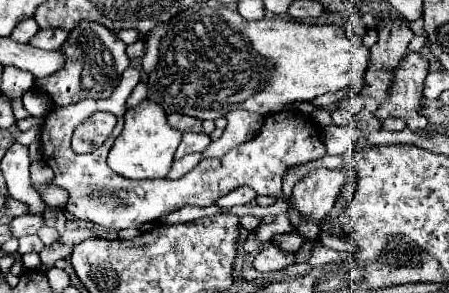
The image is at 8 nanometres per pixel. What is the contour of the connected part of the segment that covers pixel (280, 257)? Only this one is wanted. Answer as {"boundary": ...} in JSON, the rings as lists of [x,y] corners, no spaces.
{"boundary":[[[264,245],[264,249],[254,257],[254,267],[260,273],[274,273],[294,263],[296,253],[286,253],[278,245]]]}

